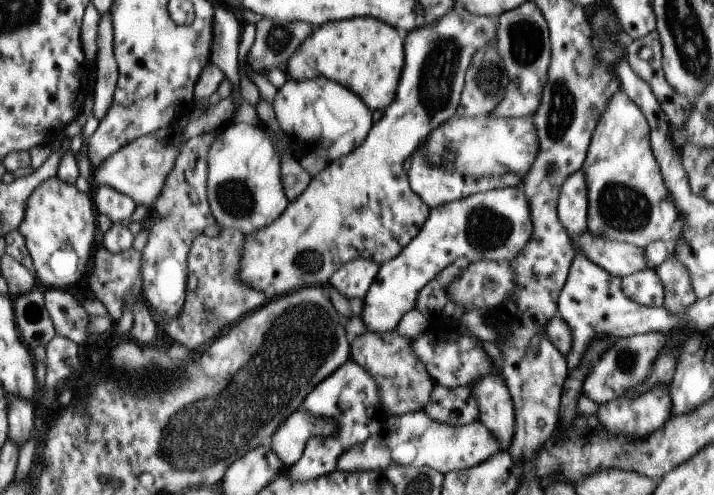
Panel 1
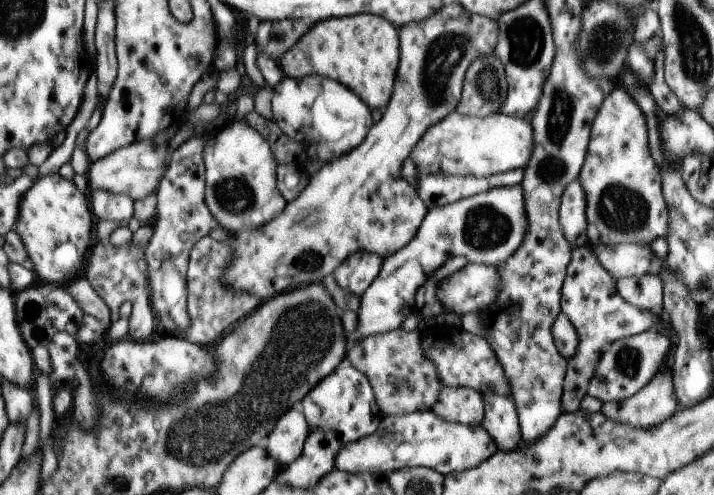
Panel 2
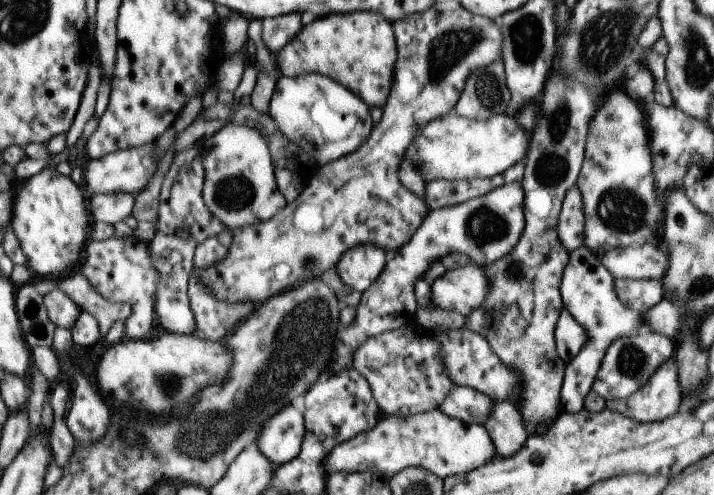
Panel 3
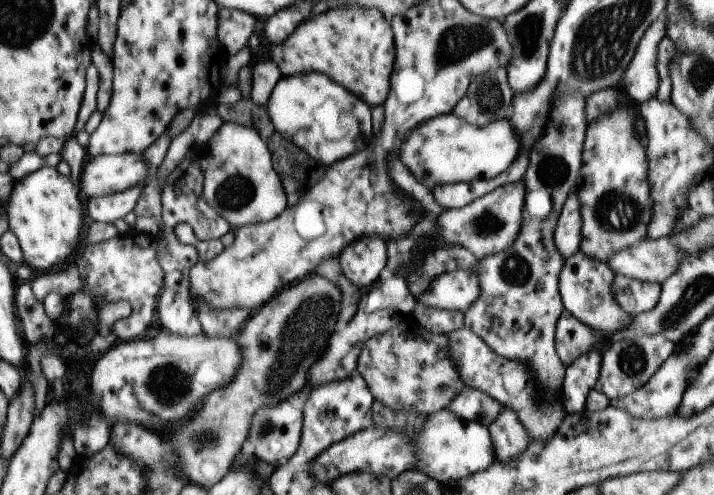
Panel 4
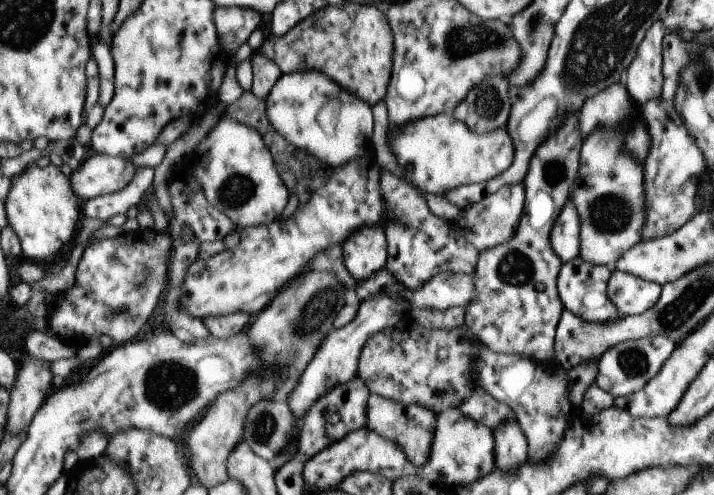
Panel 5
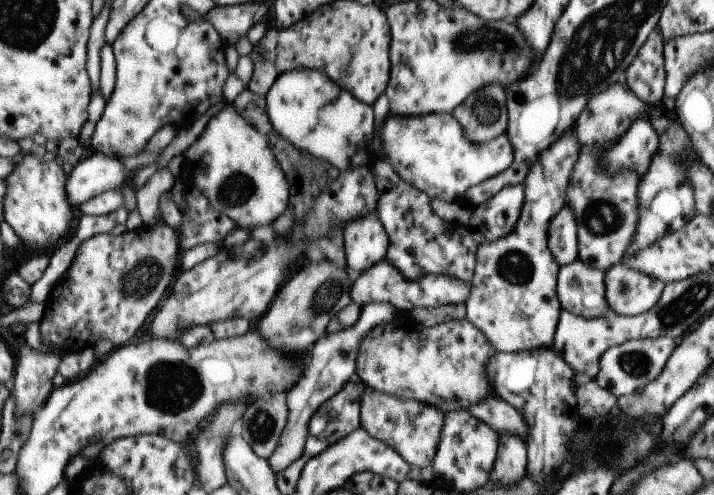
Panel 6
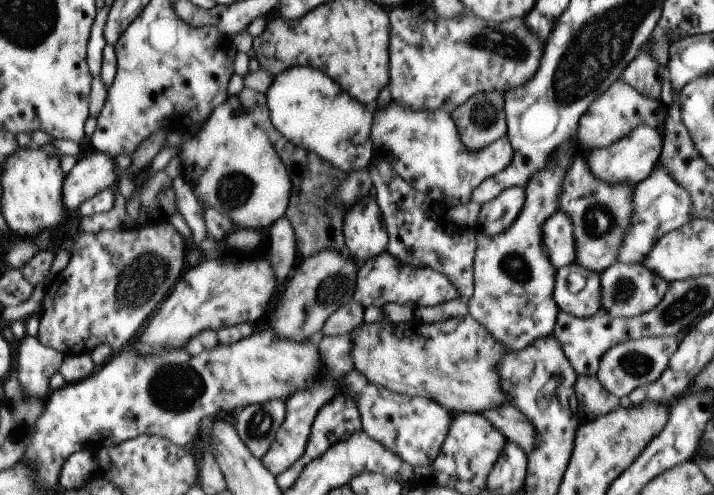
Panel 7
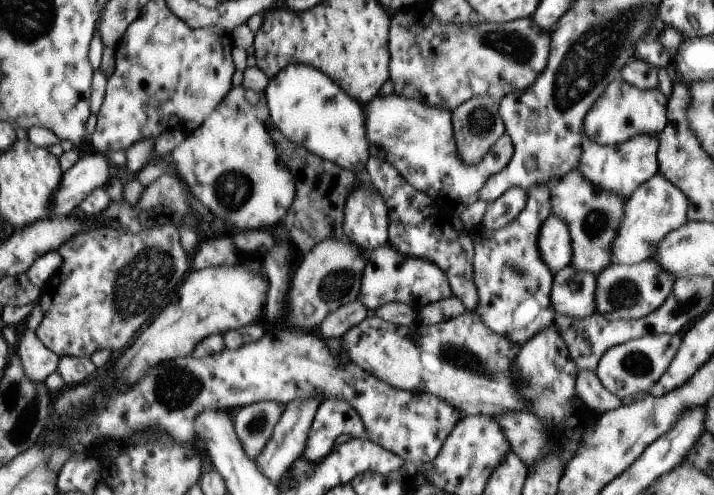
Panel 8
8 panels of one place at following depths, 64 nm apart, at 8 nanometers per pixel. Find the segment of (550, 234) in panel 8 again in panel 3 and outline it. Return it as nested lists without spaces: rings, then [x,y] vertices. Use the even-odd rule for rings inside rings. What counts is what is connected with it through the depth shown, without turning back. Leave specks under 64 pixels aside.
[[[573,185],[564,194],[560,204],[556,233],[558,241],[568,254],[583,246],[584,216],[579,189]]]

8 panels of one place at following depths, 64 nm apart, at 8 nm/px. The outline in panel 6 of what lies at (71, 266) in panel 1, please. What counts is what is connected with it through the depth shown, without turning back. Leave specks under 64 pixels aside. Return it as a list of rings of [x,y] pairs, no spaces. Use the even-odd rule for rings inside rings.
[[[25,153],[21,162],[4,178],[4,183],[2,220],[17,235],[26,255],[43,252],[46,246],[61,239],[71,222],[71,204],[66,197],[66,176],[52,157],[42,159]]]

